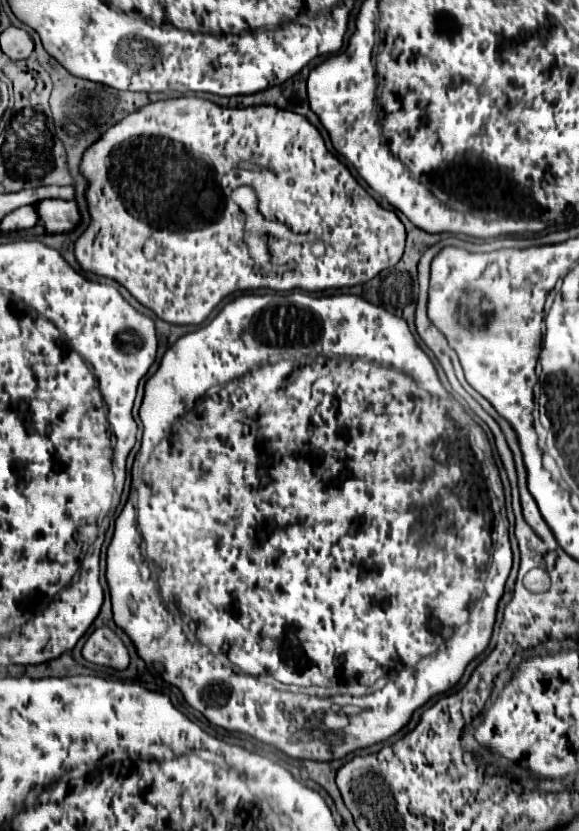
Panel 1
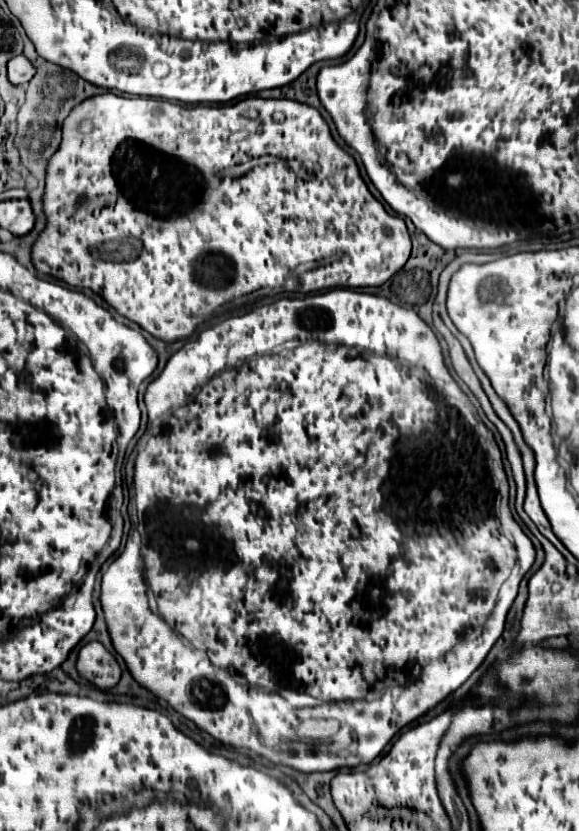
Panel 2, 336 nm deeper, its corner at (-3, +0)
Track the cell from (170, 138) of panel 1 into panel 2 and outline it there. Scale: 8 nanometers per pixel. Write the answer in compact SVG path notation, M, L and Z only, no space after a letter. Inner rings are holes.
M113 93L95 95L81 101L63 121L63 137L59 149L53 153L47 165L45 175L45 193L43 193L43 213L47 217L45 229L39 233L37 241L31 247L33 267L39 273L53 275L67 285L91 289L101 295L121 317L137 323L141 329L151 333L153 337L173 343L189 337L197 325L201 325L217 307L229 303L231 299L243 297L257 289L269 287L275 293L281 291L297 291L297 293L313 293L321 289L333 287L379 287L393 273L397 273L409 259L411 239L401 217L389 215L383 205L369 193L365 181L359 175L359 167L355 159L345 153L331 137L327 121L321 113L305 103L291 99L261 99L247 97L233 105L209 107L195 105L183 107L177 103L169 103L163 99L151 97L119 97ZM247 111L257 111L255 117L247 117ZM235 131L249 131L249 137L241 143L229 143L229 135ZM287 159L297 159L311 173L307 181L297 179L287 167ZM249 163L249 165L247 165ZM267 191L267 193L265 193ZM123 259L123 261L111 261Z

